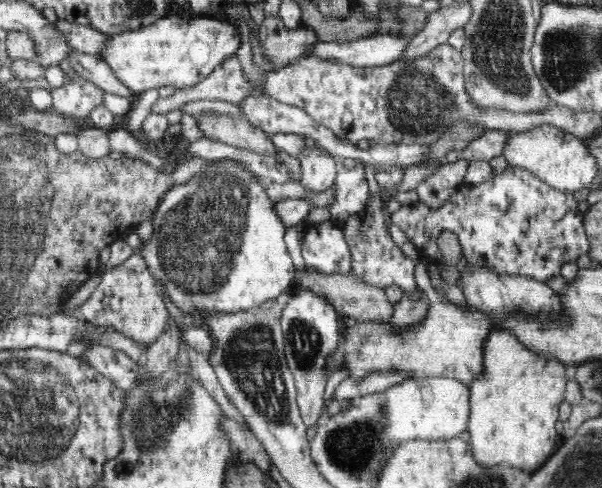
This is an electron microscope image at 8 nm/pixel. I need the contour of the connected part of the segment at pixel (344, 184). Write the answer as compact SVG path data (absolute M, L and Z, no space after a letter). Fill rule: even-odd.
M359 162L350 170L340 166L333 185L335 185L334 201L328 208L334 221L344 221L349 215L358 213L367 204L370 189L364 176L362 163Z

